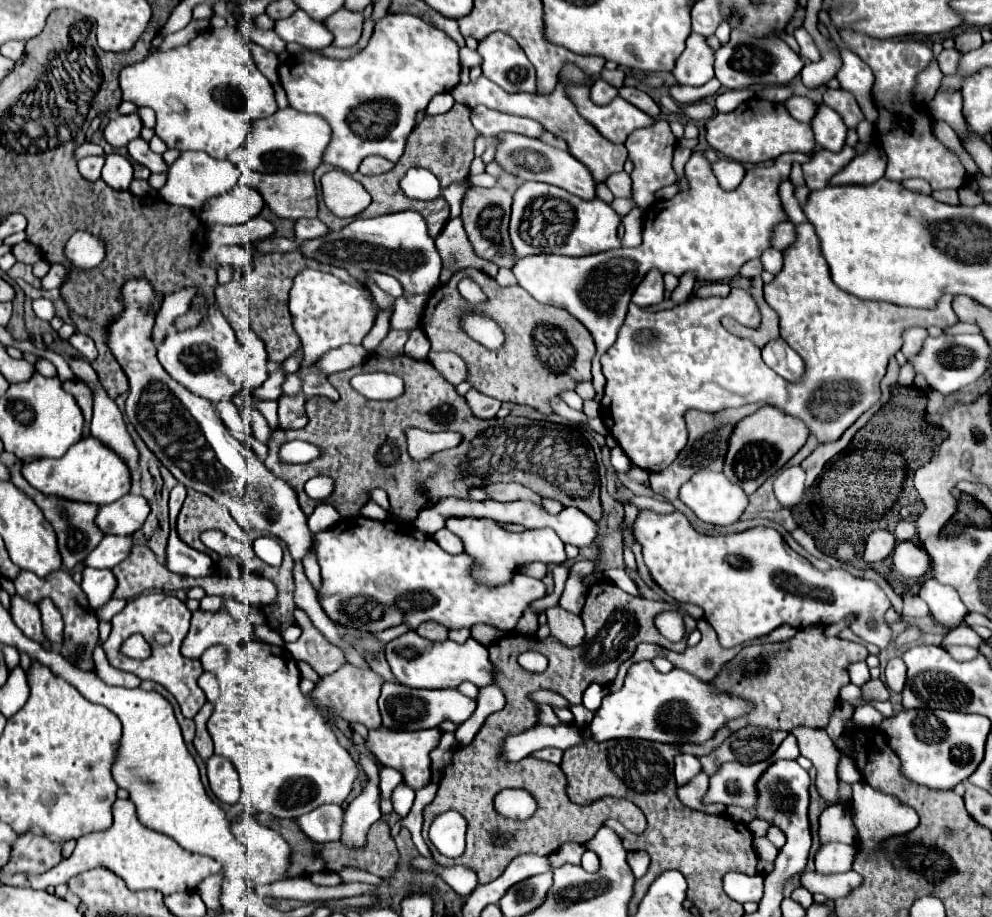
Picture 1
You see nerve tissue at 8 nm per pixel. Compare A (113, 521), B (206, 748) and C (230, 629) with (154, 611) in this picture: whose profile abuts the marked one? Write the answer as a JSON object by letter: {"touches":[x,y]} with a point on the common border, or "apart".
{"A":"apart","B":{"touches":[199,709]},"C":{"touches":[183,641]}}

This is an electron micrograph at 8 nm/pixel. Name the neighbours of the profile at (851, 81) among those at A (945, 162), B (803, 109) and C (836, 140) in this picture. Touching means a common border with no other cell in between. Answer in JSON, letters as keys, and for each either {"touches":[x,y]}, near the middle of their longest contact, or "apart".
{"A":{"touches":[873,83]},"B":"apart","C":"apart"}

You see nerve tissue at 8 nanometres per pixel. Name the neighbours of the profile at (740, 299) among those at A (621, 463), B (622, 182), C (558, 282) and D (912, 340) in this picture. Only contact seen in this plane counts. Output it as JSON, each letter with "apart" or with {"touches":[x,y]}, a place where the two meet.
{"A":{"touches":[625,453]},"B":"apart","C":{"touches":[609,348]},"D":{"touches":[905,329]}}

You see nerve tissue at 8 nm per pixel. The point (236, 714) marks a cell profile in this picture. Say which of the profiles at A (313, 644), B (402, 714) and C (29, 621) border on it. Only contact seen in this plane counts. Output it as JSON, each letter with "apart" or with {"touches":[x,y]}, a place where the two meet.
{"A":{"touches":[290,653]},"B":{"touches":[378,704]},"C":"apart"}

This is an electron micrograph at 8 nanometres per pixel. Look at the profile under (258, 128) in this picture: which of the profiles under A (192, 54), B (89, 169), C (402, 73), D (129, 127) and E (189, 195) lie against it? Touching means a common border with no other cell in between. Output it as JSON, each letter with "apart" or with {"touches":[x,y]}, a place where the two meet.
{"A":{"touches":[257,119]},"B":"apart","C":{"touches":[319,116]},"D":"apart","E":{"touches":[233,164]}}

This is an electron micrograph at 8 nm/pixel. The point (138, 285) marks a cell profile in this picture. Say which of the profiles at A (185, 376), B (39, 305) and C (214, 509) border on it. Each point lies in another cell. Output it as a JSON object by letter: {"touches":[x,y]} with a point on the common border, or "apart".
{"A":{"touches":[179,382]},"B":"apart","C":{"touches":[203,494]}}

